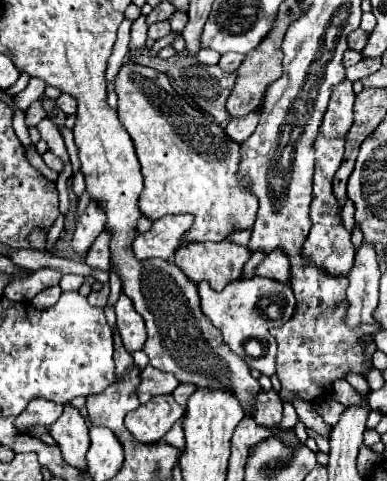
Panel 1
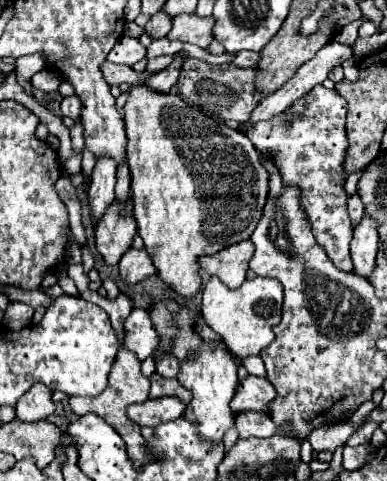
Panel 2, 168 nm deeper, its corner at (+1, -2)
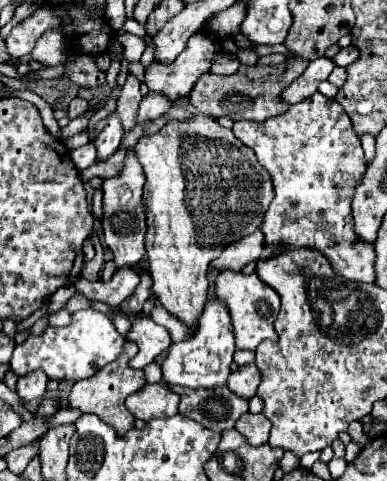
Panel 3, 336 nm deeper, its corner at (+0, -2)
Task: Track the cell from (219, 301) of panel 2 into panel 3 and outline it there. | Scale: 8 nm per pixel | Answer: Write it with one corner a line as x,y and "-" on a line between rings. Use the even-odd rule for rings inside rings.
223,270
217,276
215,292
229,306
237,348
255,350
259,346
259,342
263,342
263,340
277,340
273,322
277,318
281,300
279,300
279,294
273,288
265,286
265,282
261,282
255,272
243,274
243,272
233,272
233,270

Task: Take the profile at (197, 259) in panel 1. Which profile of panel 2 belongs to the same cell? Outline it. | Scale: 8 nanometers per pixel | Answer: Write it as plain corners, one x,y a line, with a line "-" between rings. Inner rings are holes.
244,240
236,246
228,246
212,256
200,256
198,264
210,276
218,276
228,288
238,288
246,280
248,262
254,254
254,244

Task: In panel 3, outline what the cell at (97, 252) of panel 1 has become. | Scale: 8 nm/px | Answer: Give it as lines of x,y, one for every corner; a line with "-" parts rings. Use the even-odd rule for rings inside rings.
133,150
127,152
121,172
103,182
103,220
101,220
103,234
105,234
105,244
113,252
113,260
119,268
135,266
139,260
145,258
147,216
145,216
143,200
141,200
143,184
145,184
145,174

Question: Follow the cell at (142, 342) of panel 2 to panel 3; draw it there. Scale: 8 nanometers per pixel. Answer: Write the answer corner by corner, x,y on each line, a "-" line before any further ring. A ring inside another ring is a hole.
139,318
133,322
133,330
127,334
127,340
133,340
139,346
135,358
129,360
131,368
143,368
161,356
169,346
171,338
165,326
155,324
151,318

